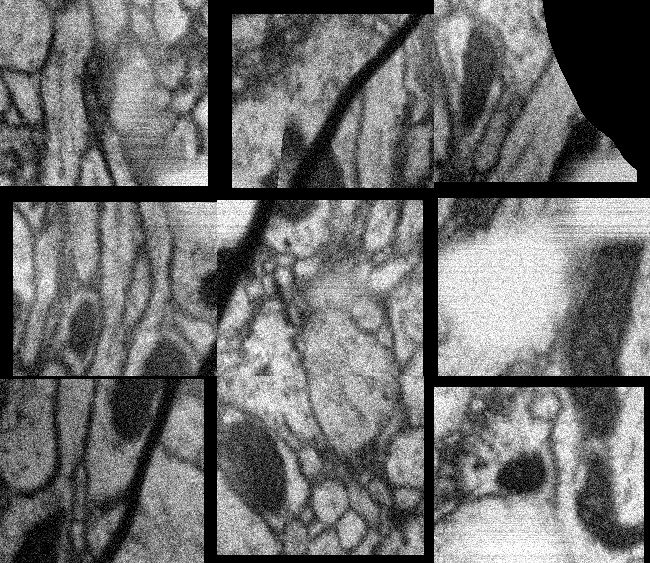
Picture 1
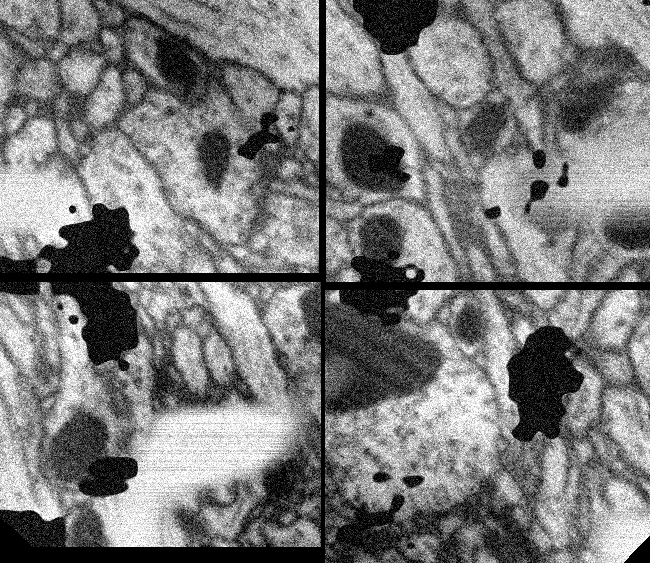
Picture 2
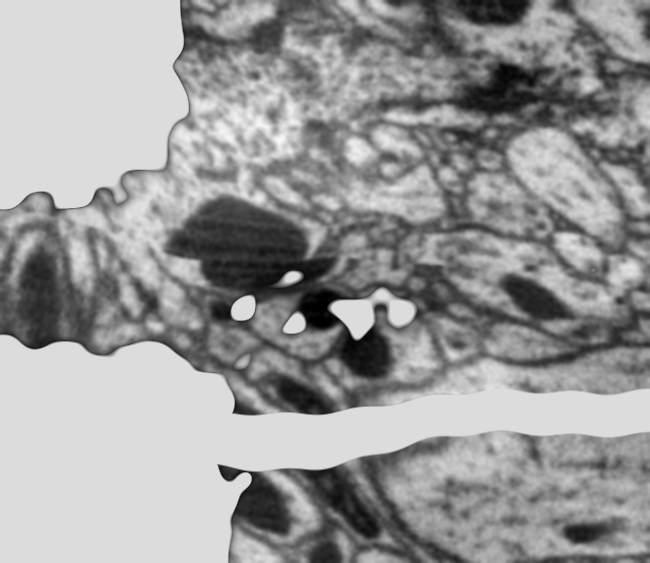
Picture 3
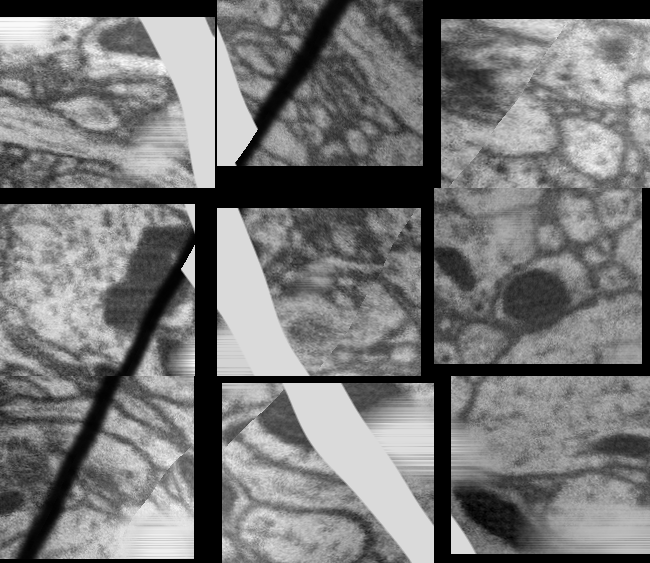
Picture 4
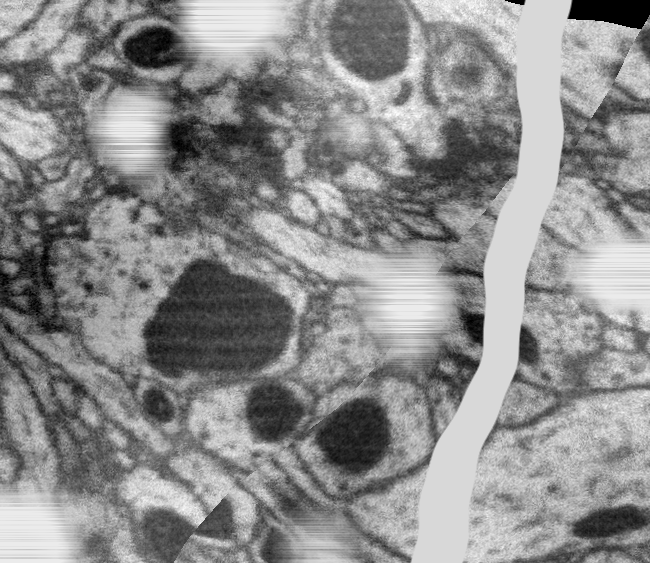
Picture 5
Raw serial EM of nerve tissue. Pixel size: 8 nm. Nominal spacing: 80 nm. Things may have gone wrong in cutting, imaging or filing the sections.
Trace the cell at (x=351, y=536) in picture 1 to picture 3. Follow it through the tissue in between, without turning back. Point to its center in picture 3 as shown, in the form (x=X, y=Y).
(x=625, y=271)

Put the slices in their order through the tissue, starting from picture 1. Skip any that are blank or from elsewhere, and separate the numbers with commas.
1, 4, 2, 5, 3

